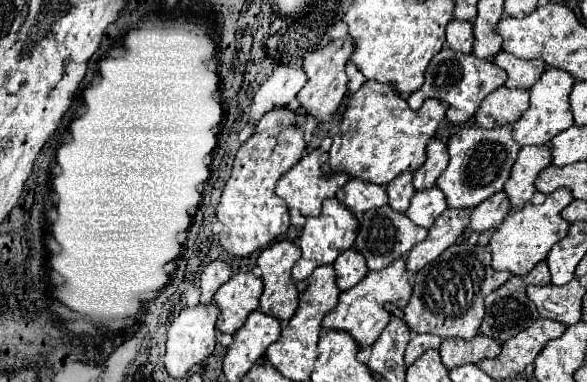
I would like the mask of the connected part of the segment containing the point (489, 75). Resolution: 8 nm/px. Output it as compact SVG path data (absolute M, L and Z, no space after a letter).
M442 47L442 51L428 65L424 85L410 95L408 103L412 109L420 109L420 103L426 97L436 97L440 101L446 101L450 105L446 117L448 121L458 125L458 123L466 123L476 113L482 99L504 83L506 83L504 69L496 67L496 63L492 63L490 59L480 59L474 53L456 53L450 47Z

